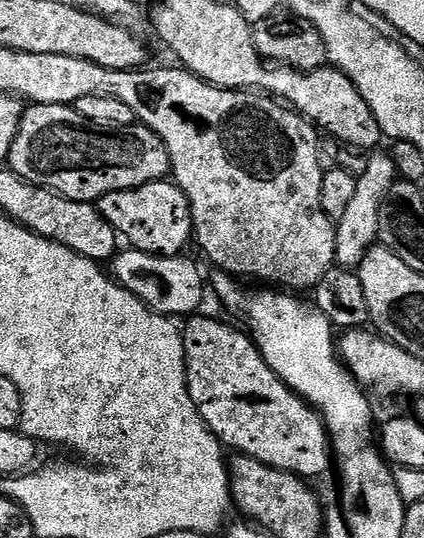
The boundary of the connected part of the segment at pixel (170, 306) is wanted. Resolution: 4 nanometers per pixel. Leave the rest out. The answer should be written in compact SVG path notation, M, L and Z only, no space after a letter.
M132 249L118 250L111 260L112 278L119 286L130 291L139 301L146 303L152 311L161 315L192 317L202 310L201 302L207 293L207 275L193 259L179 255L152 255Z

